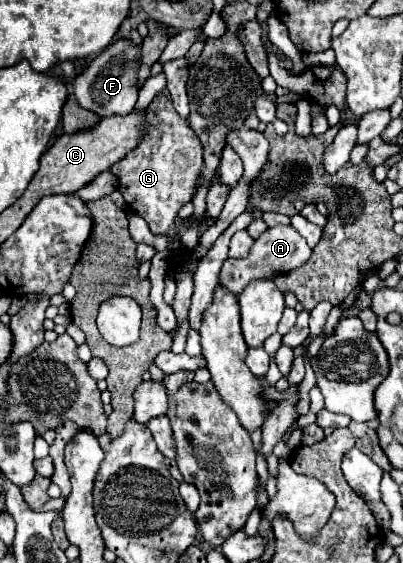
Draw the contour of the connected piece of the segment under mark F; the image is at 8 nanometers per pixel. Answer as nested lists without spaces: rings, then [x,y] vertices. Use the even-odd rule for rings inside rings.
[[[130,38],[114,40],[80,76],[72,80],[72,92],[76,94],[76,100],[80,100],[84,108],[96,112],[100,118],[112,114],[130,114],[138,100],[140,56],[142,44],[134,44]]]

